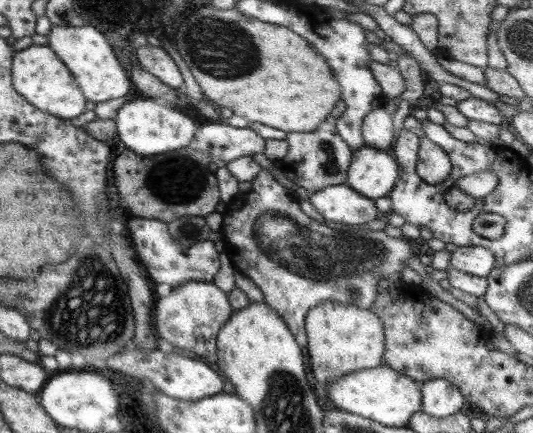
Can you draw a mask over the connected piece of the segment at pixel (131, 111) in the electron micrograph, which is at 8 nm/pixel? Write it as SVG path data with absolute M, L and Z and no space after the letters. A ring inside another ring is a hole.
M136 98L124 102L118 109L115 118L115 138L121 140L131 152L141 156L161 154L167 150L188 147L195 134L193 121L179 109L166 106L161 101L147 98Z

